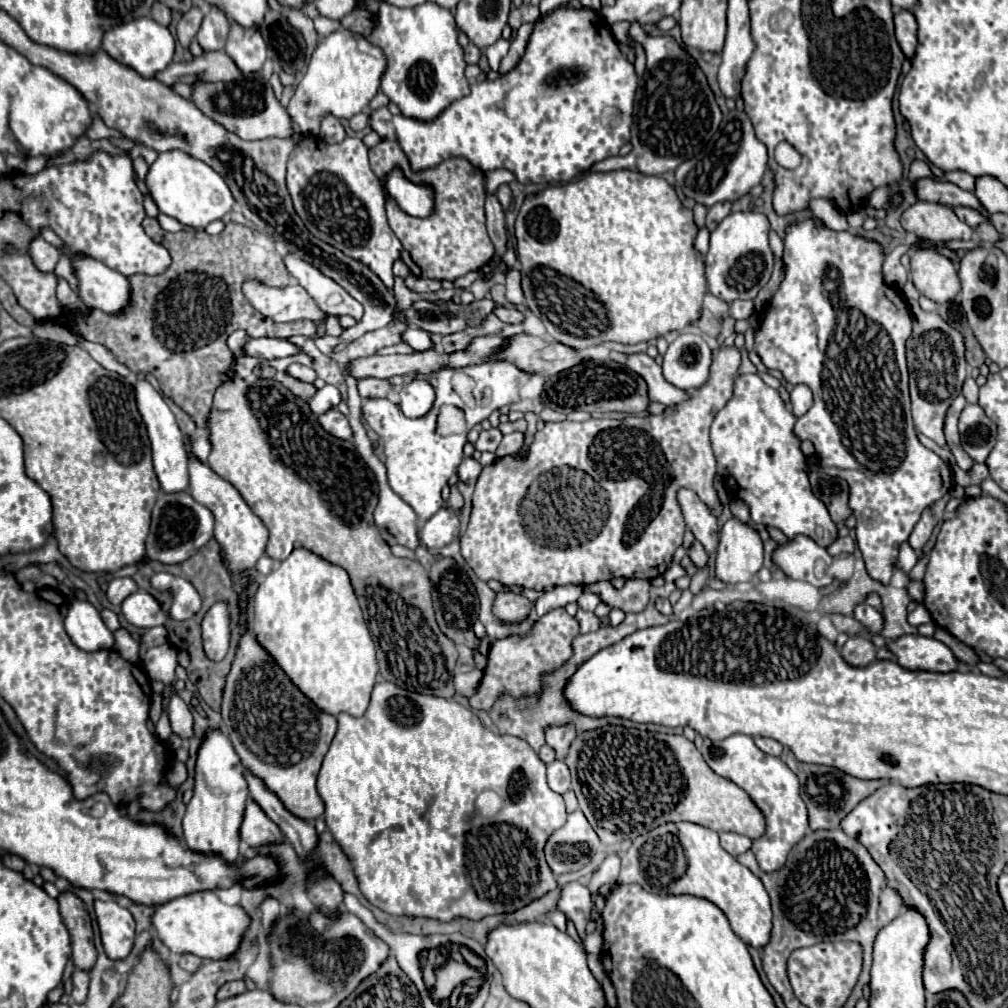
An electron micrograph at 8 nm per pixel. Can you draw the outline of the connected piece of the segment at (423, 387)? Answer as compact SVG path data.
M413 380L399 392L399 396L401 396L399 408L409 418L425 416L433 408L433 402L435 402L435 390L425 380Z

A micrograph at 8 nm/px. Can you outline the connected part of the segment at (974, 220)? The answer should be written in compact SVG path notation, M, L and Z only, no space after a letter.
M959 206L959 208L955 208L955 214L963 220L963 222L967 222L971 228L975 228L975 226L979 226L981 222L987 222L987 216L983 216L979 210L975 210L975 208L965 208L965 206Z

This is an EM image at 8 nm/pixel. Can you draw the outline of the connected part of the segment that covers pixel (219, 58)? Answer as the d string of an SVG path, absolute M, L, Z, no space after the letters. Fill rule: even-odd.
M217 50L217 52L203 52L201 56L197 56L189 62L171 62L163 72L157 74L157 80L163 80L163 84L173 86L179 82L195 84L197 80L201 80L201 82L231 82L231 80L237 80L239 76L241 76L241 72L235 66L235 62L223 50Z

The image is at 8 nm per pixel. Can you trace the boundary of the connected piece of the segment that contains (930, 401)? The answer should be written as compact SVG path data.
M915 300L909 302L911 306L911 316L913 316L913 334L911 340L907 340L907 364L909 364L909 388L911 388L911 410L913 410L913 422L915 428L931 438L935 444L945 446L945 434L943 434L943 416L955 400L955 396L961 394L963 380L967 376L967 362L965 362L965 346L963 346L963 336L951 328L939 314L923 312Z

